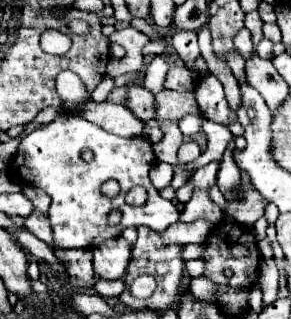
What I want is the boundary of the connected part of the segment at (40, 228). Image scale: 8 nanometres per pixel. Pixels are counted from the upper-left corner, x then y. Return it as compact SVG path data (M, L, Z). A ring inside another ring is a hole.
M34 211L34 215L28 215L28 219L26 219L26 223L24 223L24 229L28 229L28 231L34 233L38 239L42 239L42 241L46 241L48 245L52 245L52 229L50 229L50 223L48 223L46 213Z

